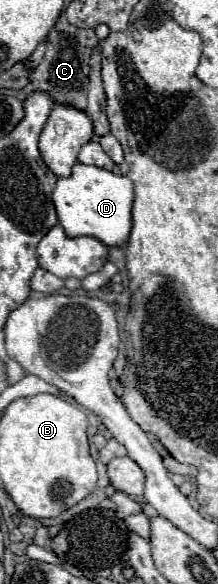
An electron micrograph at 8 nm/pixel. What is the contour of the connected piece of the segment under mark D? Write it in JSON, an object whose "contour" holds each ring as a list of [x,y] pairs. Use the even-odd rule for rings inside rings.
{"contour":[[[77,162],[71,176],[59,178],[53,190],[53,204],[59,224],[67,236],[95,236],[107,246],[123,246],[131,232],[133,184],[127,176]]]}

